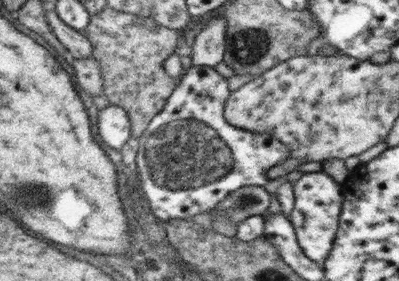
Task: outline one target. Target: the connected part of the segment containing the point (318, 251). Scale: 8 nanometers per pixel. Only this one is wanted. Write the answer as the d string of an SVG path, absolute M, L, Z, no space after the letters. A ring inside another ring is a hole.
M307 172L293 185L294 208L287 215L287 219L293 224L298 244L303 253L321 264L333 251L334 241L337 239L339 224L342 219L343 201L347 199L347 188L344 184L335 181L331 173Z

